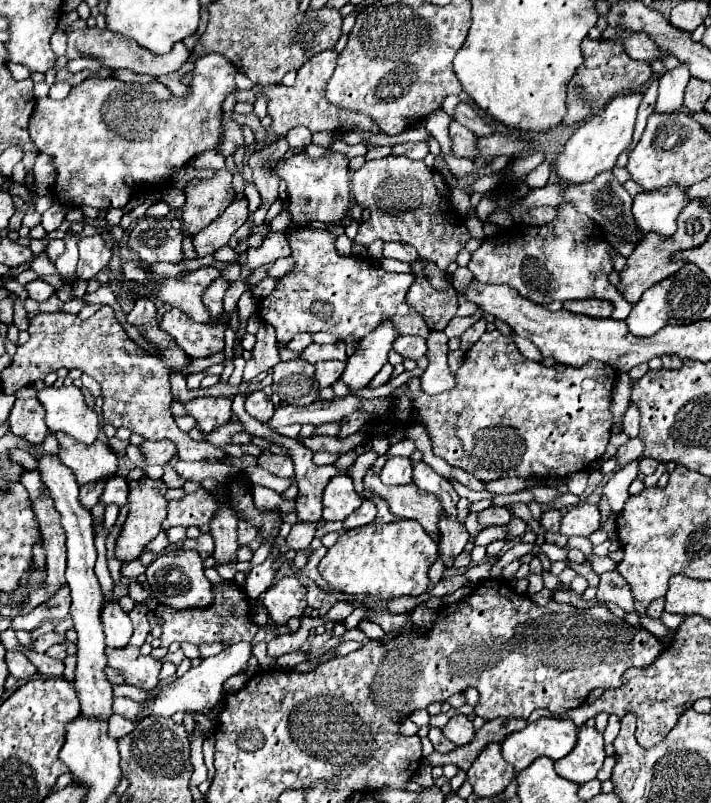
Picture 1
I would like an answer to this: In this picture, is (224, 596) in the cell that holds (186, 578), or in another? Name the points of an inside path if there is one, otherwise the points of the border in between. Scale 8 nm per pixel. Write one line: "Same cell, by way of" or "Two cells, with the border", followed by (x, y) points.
Two cells, with the border (161, 603), (167, 605), (168, 607), (173, 607), (179, 610), (209, 607), (214, 602), (214, 585)

